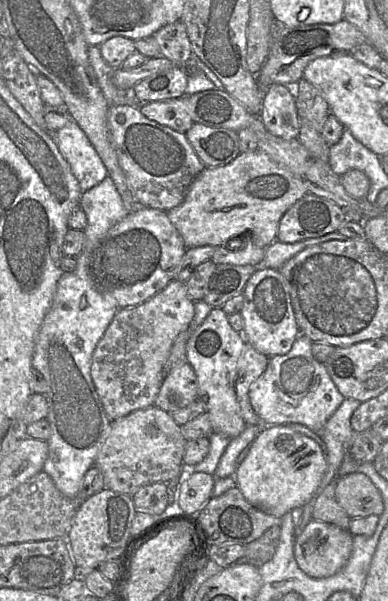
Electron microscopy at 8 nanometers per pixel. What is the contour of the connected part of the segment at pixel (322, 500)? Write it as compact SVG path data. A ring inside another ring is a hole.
M334 478L321 493L318 493L314 500L312 516L314 520L348 529L351 518L336 500L335 488L337 483L338 479Z

